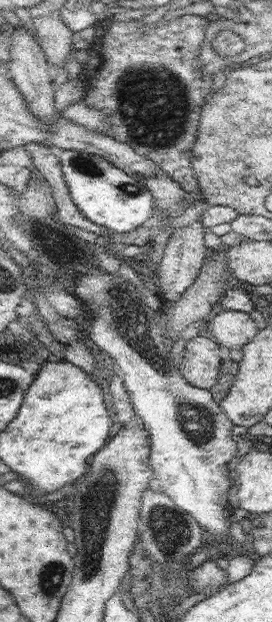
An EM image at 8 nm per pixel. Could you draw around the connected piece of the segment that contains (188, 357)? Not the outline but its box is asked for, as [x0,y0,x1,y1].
[178,335,224,389]

